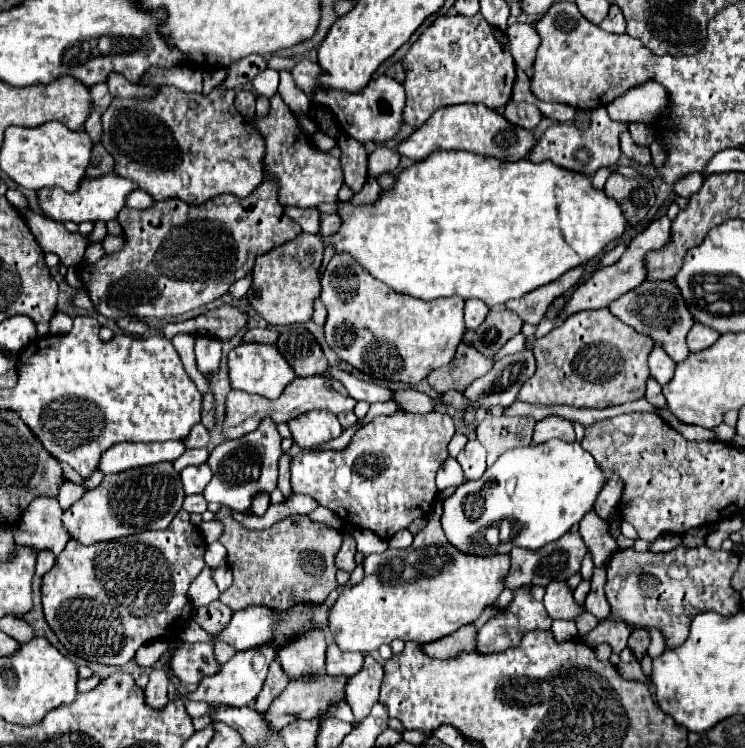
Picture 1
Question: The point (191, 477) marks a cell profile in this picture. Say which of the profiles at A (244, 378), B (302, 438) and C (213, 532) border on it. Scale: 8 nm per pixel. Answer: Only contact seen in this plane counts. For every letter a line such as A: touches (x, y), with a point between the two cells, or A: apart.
A: apart
B: apart
C: apart

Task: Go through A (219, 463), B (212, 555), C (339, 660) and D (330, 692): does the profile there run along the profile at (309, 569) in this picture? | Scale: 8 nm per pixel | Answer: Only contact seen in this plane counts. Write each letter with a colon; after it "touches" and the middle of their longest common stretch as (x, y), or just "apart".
A: touches (228, 506)
B: touches (226, 550)
C: apart
D: apart

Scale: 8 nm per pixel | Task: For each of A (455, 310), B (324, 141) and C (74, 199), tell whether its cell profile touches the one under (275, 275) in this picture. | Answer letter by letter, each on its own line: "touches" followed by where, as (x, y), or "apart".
A: touches (321, 286)
B: apart
C: apart

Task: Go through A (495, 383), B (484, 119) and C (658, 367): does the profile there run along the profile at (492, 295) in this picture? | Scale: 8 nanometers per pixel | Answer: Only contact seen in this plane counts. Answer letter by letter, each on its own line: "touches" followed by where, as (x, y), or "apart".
A: apart
B: touches (472, 153)
C: apart

